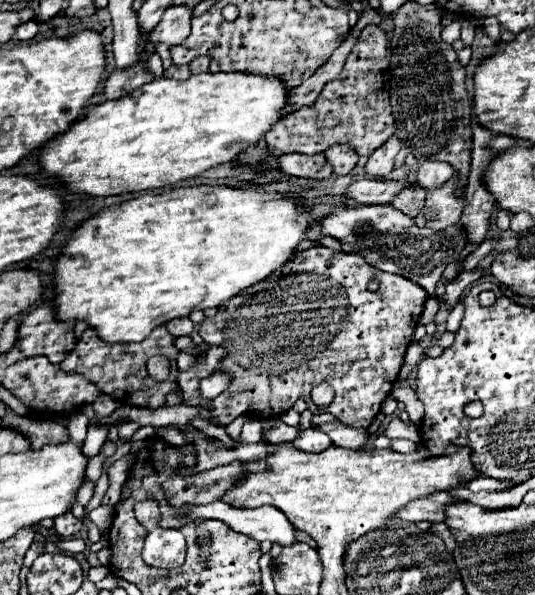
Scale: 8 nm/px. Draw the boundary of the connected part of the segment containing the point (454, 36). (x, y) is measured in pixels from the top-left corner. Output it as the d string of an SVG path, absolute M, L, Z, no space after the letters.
M455 16L455 20L441 32L441 38L443 42L452 44L454 41L460 39L461 34L461 22L458 16Z

